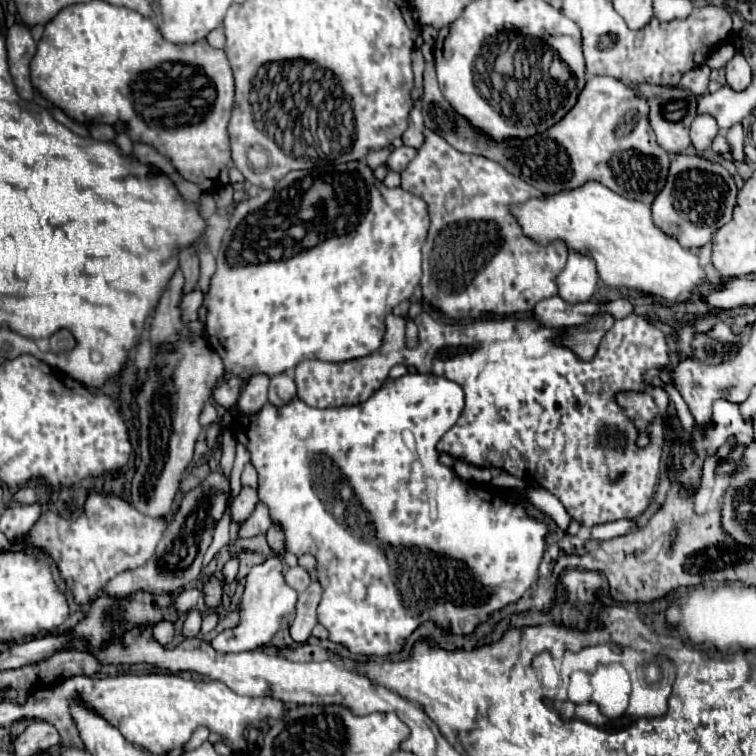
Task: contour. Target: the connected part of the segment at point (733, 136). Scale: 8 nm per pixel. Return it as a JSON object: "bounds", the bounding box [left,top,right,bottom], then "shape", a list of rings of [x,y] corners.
{"bounds":[728,123,744,161],"shape":[[[734,123],[734,127],[728,129],[728,143],[730,143],[730,149],[732,149],[732,157],[736,161],[742,161],[744,159],[744,127],[742,123]]]}

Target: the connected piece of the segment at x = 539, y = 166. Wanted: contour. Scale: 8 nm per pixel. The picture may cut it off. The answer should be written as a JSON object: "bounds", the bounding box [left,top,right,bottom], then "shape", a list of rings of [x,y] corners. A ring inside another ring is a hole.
{"bounds":[422,63,670,205],"shape":[[[428,63],[424,71],[422,115],[426,127],[444,137],[454,149],[498,161],[506,171],[546,195],[578,189],[586,181],[598,181],[626,199],[652,205],[666,183],[670,167],[668,153],[656,143],[650,127],[646,99],[640,97],[634,85],[626,85],[614,77],[590,77],[574,109],[542,135],[524,141],[508,139],[494,143],[448,105],[440,93],[434,65]]]}

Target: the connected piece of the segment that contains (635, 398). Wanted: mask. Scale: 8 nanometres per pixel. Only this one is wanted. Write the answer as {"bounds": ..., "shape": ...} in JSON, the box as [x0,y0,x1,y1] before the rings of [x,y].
{"bounds":[618,391,658,445],"shape":[[[626,391],[626,393],[618,393],[618,403],[624,409],[624,413],[636,423],[636,427],[640,429],[640,439],[638,445],[648,445],[648,435],[646,435],[646,427],[652,423],[652,419],[656,417],[658,409],[656,403],[652,401],[652,397],[648,393],[634,393],[634,391]]]}

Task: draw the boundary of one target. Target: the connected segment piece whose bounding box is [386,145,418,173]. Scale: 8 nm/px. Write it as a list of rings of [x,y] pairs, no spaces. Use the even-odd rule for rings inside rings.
[[[402,145],[402,147],[398,147],[398,149],[394,149],[394,153],[388,157],[388,161],[386,161],[386,165],[388,165],[388,169],[392,169],[392,171],[404,171],[406,167],[408,167],[408,163],[414,159],[414,155],[418,153],[418,149],[414,149],[414,147],[406,147],[406,145]]]

